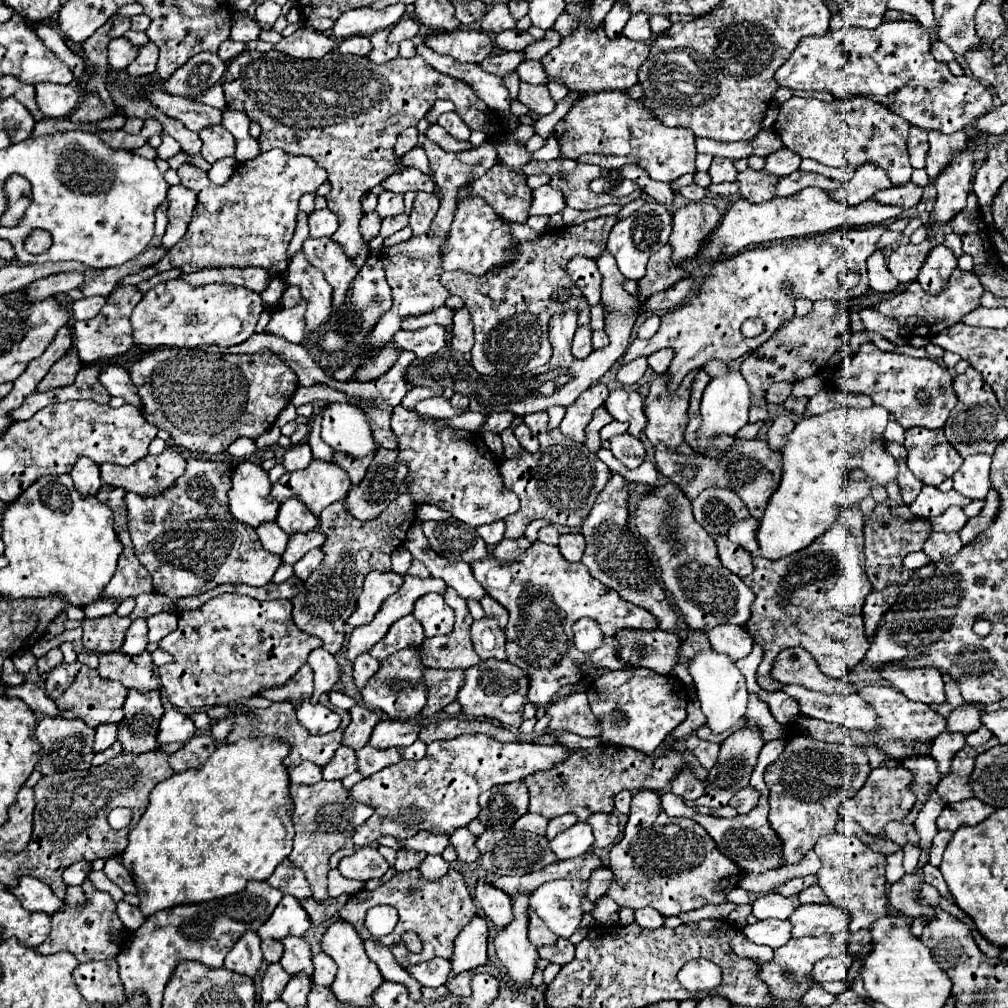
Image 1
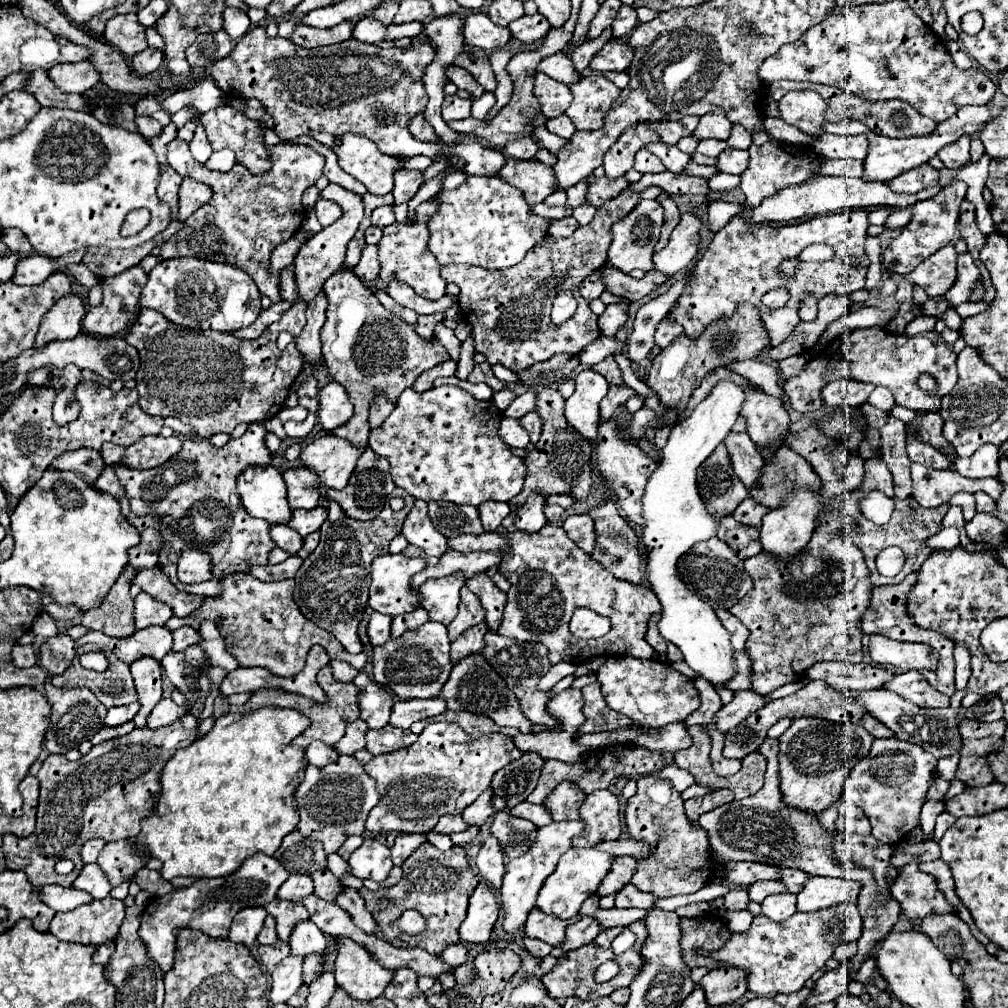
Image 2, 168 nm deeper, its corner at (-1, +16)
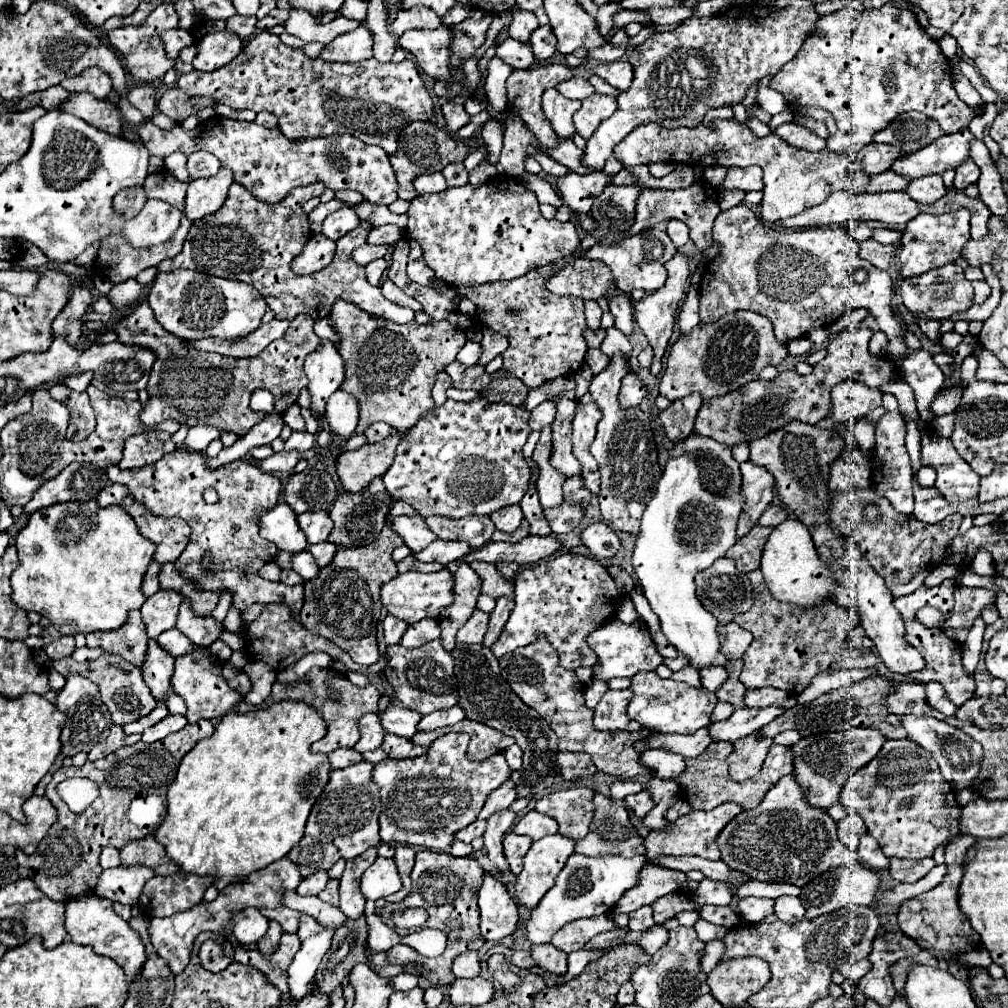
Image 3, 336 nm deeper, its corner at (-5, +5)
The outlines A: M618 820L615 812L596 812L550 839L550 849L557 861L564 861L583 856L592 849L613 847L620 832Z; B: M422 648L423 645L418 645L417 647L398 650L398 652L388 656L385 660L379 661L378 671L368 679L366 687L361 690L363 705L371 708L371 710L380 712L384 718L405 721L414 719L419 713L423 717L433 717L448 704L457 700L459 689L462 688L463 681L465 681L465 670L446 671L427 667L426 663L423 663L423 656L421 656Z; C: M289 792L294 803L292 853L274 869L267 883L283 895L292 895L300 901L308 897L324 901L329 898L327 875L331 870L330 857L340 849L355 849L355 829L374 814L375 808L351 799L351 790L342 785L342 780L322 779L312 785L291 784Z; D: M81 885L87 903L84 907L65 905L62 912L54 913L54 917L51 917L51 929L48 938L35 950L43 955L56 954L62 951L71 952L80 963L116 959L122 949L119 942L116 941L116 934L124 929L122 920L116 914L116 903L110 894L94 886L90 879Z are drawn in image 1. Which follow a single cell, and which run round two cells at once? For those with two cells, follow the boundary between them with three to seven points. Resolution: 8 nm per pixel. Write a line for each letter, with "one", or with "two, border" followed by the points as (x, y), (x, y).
A: two, border (583, 822), (592, 829), (594, 838), (592, 842), (593, 848)
B: two, border (427, 668), (422, 671), (422, 680), (426, 686), (426, 703), (421, 709), (421, 713)
C: two, border (289, 857), (305, 875), (305, 880), (310, 885), (313, 896)
D: one

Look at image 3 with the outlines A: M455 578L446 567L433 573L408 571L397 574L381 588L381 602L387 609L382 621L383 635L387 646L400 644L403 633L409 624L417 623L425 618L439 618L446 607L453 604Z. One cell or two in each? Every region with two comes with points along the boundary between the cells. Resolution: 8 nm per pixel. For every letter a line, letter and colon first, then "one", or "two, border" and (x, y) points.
A: two, border (386, 614), (394, 614), (410, 623)

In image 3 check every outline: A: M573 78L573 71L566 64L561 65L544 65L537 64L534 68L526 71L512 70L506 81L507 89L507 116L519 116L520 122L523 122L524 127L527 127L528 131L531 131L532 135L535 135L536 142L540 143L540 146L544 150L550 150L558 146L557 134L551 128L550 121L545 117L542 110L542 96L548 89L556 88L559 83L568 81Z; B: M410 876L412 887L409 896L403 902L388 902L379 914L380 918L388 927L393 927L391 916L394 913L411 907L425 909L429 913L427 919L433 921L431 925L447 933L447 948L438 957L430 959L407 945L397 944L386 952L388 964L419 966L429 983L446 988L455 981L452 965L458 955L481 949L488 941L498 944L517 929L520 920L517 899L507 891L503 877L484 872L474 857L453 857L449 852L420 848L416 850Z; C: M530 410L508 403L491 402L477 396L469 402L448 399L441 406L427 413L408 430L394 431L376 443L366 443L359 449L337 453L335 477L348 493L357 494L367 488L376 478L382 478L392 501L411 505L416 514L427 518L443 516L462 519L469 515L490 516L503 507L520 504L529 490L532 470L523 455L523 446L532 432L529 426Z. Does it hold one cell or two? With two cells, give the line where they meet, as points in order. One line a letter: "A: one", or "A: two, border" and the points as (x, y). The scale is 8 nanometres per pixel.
A: one
B: two, border (484, 872), (477, 892), (477, 908), (479, 912), (479, 934), (486, 941)
C: two, border (406, 431), (396, 446), (393, 460), (382, 477)

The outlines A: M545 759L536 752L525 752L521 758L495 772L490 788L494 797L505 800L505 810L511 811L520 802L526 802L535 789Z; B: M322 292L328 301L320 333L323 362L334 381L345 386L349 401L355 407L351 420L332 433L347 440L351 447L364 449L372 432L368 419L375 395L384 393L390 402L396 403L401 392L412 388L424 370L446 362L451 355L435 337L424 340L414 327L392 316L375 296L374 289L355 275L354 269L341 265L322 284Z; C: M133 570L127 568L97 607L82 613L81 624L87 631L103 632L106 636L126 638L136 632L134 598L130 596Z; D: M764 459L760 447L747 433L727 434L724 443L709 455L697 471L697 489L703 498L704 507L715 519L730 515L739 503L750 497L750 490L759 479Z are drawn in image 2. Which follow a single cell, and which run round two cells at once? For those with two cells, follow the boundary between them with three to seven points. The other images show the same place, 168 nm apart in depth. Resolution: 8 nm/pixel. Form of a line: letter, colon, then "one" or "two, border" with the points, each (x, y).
A: one
B: one
C: one
D: two, border (724, 443), (723, 445), (728, 453), (734, 473), (749, 491)

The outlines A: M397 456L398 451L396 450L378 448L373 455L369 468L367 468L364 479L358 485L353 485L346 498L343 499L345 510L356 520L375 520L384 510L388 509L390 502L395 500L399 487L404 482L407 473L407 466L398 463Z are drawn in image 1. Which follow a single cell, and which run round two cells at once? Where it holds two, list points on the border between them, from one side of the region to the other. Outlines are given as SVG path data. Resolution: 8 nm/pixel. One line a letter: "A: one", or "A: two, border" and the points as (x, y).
A: one

